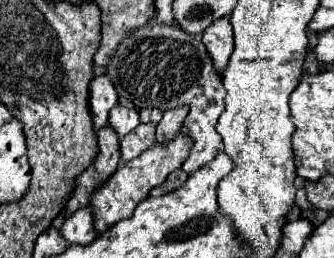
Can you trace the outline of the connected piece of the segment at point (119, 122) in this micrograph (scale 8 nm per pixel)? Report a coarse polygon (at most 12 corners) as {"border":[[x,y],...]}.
{"border":[[116,105],[108,125],[122,137],[140,125],[136,109]]}

